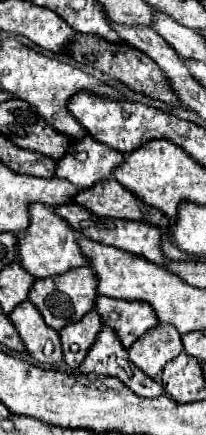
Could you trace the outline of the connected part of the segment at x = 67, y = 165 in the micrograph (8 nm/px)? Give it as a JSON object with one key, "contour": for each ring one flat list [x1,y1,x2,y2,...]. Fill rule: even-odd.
{"contour":[[82,137,72,141,74,151,86,151,86,161,74,159,70,153,56,161,56,177,74,183,78,189,88,189,94,183,108,179,112,171,122,163,122,153,112,147,98,143,92,137]]}

